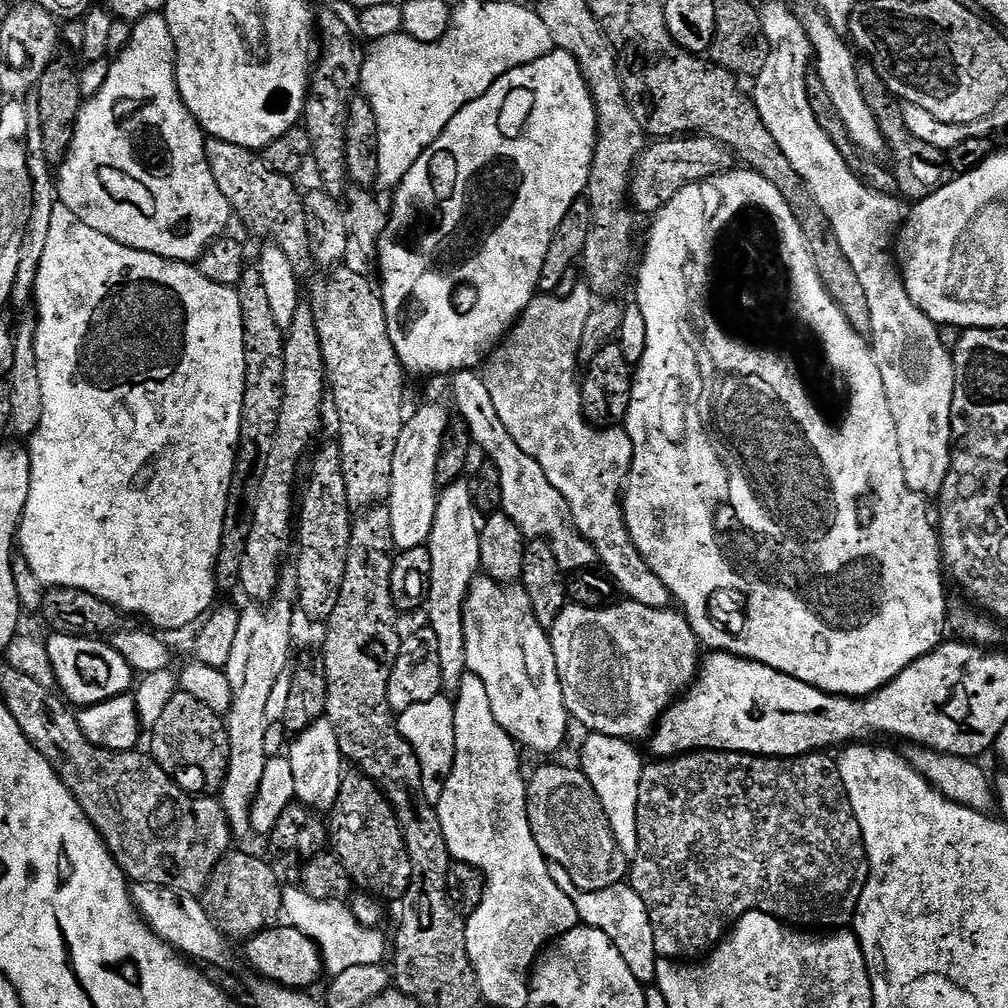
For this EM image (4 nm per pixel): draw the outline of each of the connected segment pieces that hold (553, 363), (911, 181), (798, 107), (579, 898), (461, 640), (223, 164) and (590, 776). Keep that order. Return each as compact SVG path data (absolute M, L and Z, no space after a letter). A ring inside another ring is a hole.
M584 282L567 294L533 296L508 335L488 353L482 375L502 426L542 466L550 484L567 501L573 523L592 543L599 563L615 580L617 589L644 606L667 608L668 588L634 546L624 521L622 489L632 465L628 431L623 426L595 428L584 415L578 361L582 330L593 303L594 293Z
M872 66L860 68L860 85L862 86L862 98L866 106L875 114L876 121L880 124L880 129L884 135L885 145L892 148L892 156L896 159L896 172L894 168L894 184L897 184L906 195L909 201L919 202L925 200L930 193L935 192L941 184L945 183L946 175L946 154L910 134L906 130L906 118L901 101L888 89L886 82Z
M768 4L762 8L760 21L766 30L768 57L766 66L762 66L760 75L754 80L756 109L766 130L774 134L774 142L782 146L782 154L790 158L794 170L802 174L814 198L818 198L818 206L826 210L826 218L830 218L834 234L838 234L838 242L842 242L842 251L846 258L850 258L850 266L854 266L862 286L866 289L866 299L870 301L872 353L878 362L878 370L882 370L882 386L886 386L890 414L894 414L894 426L898 430L898 454L902 454L902 470L906 482L915 492L925 497L939 497L952 461L953 349L939 337L938 325L913 302L904 285L904 278L894 255L894 241L902 224L900 204L894 197L887 196L887 191L877 190L852 172L838 146L834 146L826 130L818 126L818 118L814 118L814 110L810 110L808 96L808 78L810 65L814 60L814 49L804 29L803 19L797 13L795 16L784 4Z
M549 863L550 878L558 882L558 886L574 902L581 921L589 928L602 930L618 946L618 954L626 958L626 966L630 966L630 974L638 978L643 985L649 985L656 975L658 953L654 946L654 930L650 922L650 914L642 902L642 898L627 883L621 882L609 888L582 892L570 878L570 874L562 866Z
M467 479L455 480L439 493L434 526L426 546L430 550L432 563L426 601L426 609L428 608L426 624L434 630L434 634L438 634L438 660L442 666L443 687L454 690L468 671L464 603L468 597L469 586L481 571L478 509L473 501L472 489Z
M208 138L204 141L204 149L210 174L214 174L218 190L226 194L233 213L241 216L254 231L268 236L264 238L271 238L297 270L303 269L303 264L312 260L312 245L308 243L304 201L301 193L296 193L297 181L275 172L263 155L251 148L234 146L234 142Z
M593 732L585 737L584 745L580 748L579 767L590 786L594 786L594 794L598 794L602 810L606 810L606 818L610 822L610 830L614 830L618 846L625 856L635 857L638 850L638 798L645 757L636 753L636 748L632 745L635 743L618 736L604 736L601 732Z

